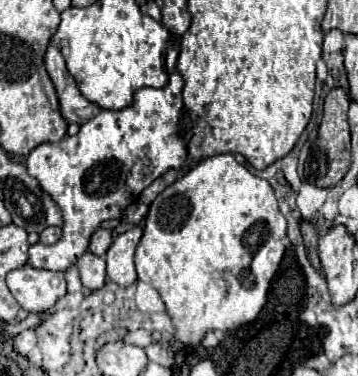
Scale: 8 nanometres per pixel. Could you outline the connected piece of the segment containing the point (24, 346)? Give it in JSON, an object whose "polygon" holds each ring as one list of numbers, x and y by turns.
{"polygon":[[25,330,25,332,21,332,21,334,17,336,17,350,19,350,21,354,27,354,35,344,37,344,37,336,35,336,33,330]]}

